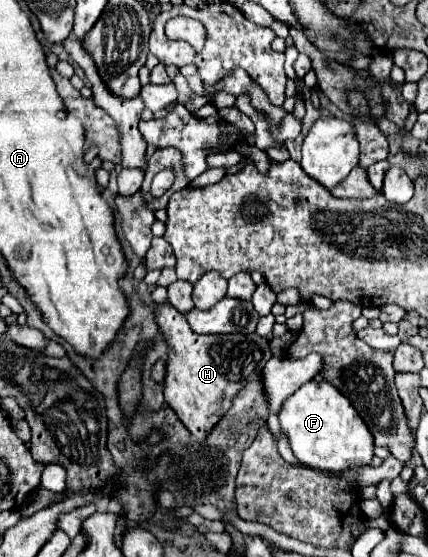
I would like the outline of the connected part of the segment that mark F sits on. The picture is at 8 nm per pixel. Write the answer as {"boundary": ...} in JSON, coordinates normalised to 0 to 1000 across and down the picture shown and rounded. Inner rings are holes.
{"boundary":[[[727,682],[680,707],[652,732],[657,772],[675,786],[685,815],[727,840],[811,844],[857,837],[871,822],[871,786],[834,736],[764,682]]]}

